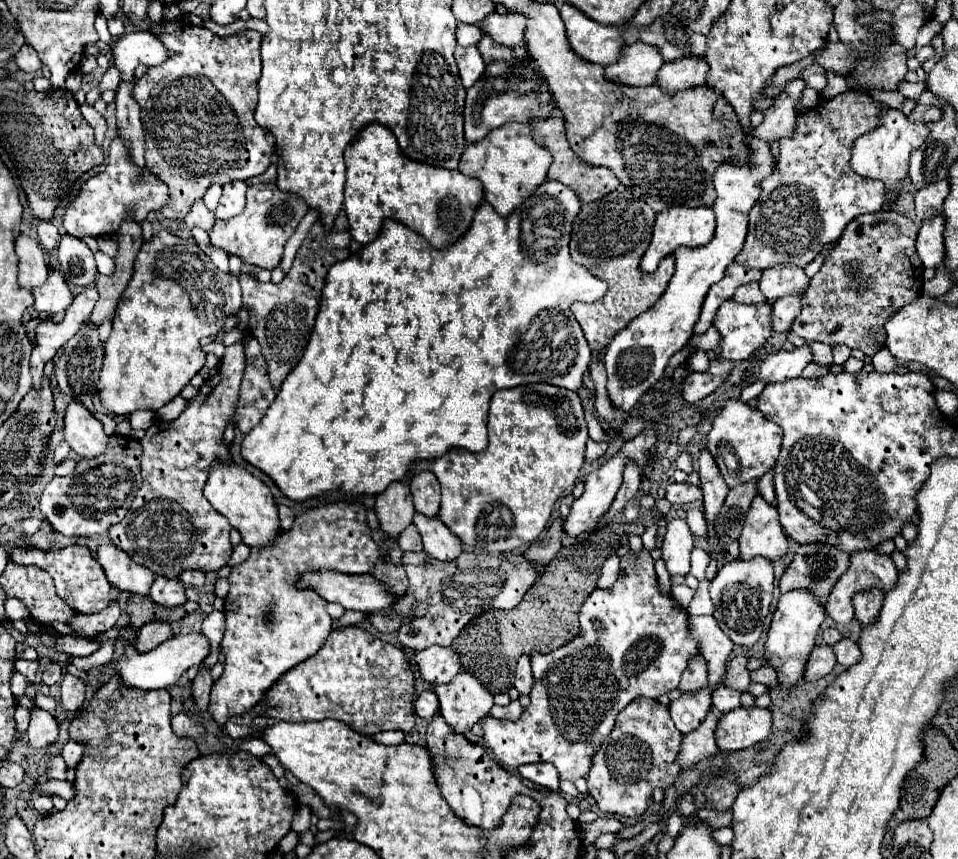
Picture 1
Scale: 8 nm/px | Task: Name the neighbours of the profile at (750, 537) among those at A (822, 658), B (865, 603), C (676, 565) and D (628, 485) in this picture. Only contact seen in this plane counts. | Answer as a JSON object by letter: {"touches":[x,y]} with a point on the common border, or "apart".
{"A":"apart","B":"apart","C":"apart","D":"apart"}

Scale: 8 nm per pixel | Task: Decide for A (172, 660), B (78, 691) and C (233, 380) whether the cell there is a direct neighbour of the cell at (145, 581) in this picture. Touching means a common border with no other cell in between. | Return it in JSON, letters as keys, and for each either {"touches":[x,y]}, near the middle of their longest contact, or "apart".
{"A":"apart","B":"apart","C":{"touches":[131,558]}}

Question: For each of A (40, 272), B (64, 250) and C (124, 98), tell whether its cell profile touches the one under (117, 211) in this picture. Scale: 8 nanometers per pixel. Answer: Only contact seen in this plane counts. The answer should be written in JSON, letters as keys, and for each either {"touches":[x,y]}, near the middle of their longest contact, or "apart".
{"A":"apart","B":{"touches":[74,236]},"C":{"touches":[129,151]}}

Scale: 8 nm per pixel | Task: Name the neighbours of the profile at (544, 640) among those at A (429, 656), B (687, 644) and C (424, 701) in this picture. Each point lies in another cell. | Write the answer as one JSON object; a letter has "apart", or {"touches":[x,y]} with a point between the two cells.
{"A":{"touches":[457,655]},"B":{"touches":[578,631]},"C":"apart"}

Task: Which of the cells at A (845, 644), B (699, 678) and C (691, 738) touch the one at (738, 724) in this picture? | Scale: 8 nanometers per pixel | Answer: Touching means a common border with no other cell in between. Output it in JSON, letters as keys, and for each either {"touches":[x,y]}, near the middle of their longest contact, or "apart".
{"A":"apart","B":"apart","C":{"touches":[715,736]}}

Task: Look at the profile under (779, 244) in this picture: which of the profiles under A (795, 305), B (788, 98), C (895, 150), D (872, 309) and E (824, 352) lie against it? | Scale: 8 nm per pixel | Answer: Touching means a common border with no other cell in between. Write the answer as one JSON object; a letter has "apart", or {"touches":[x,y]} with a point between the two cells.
{"A":"apart","B":{"touches":[791,130]},"C":{"touches":[851,155]},"D":{"touches":[857,216]},"E":"apart"}

